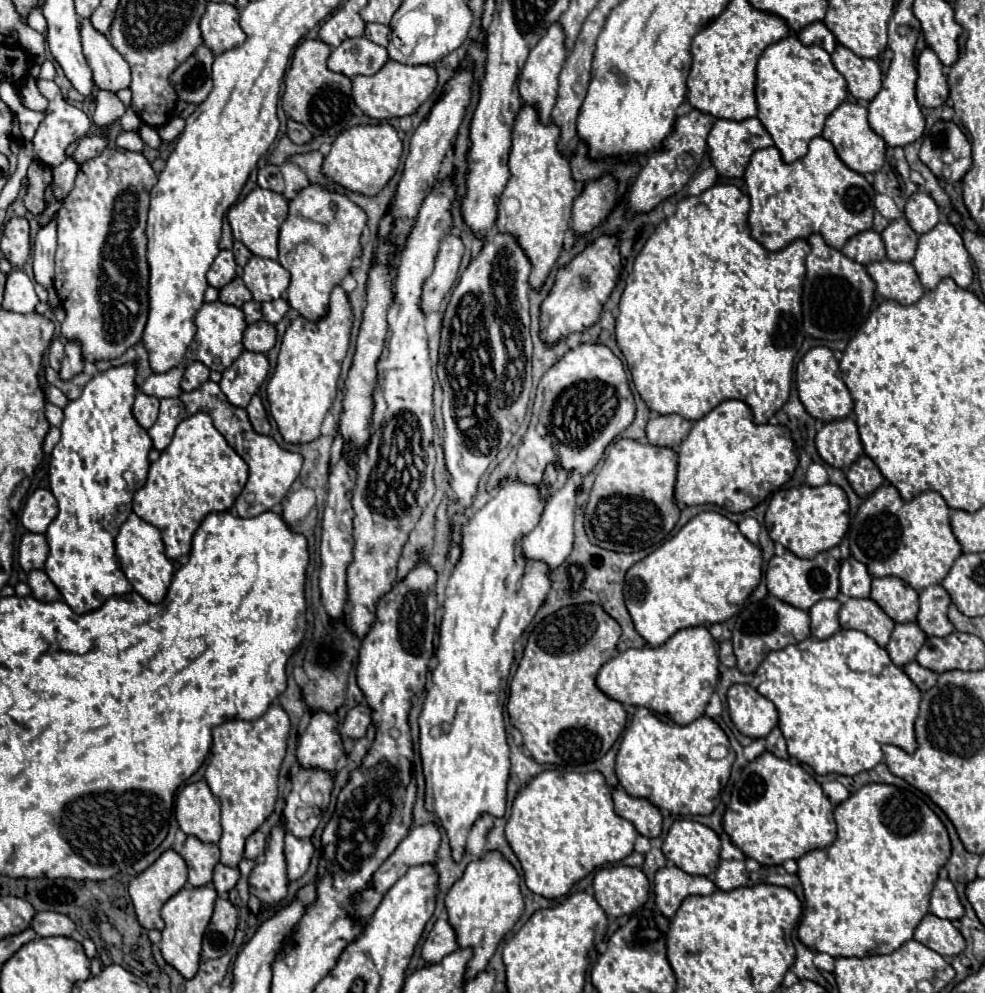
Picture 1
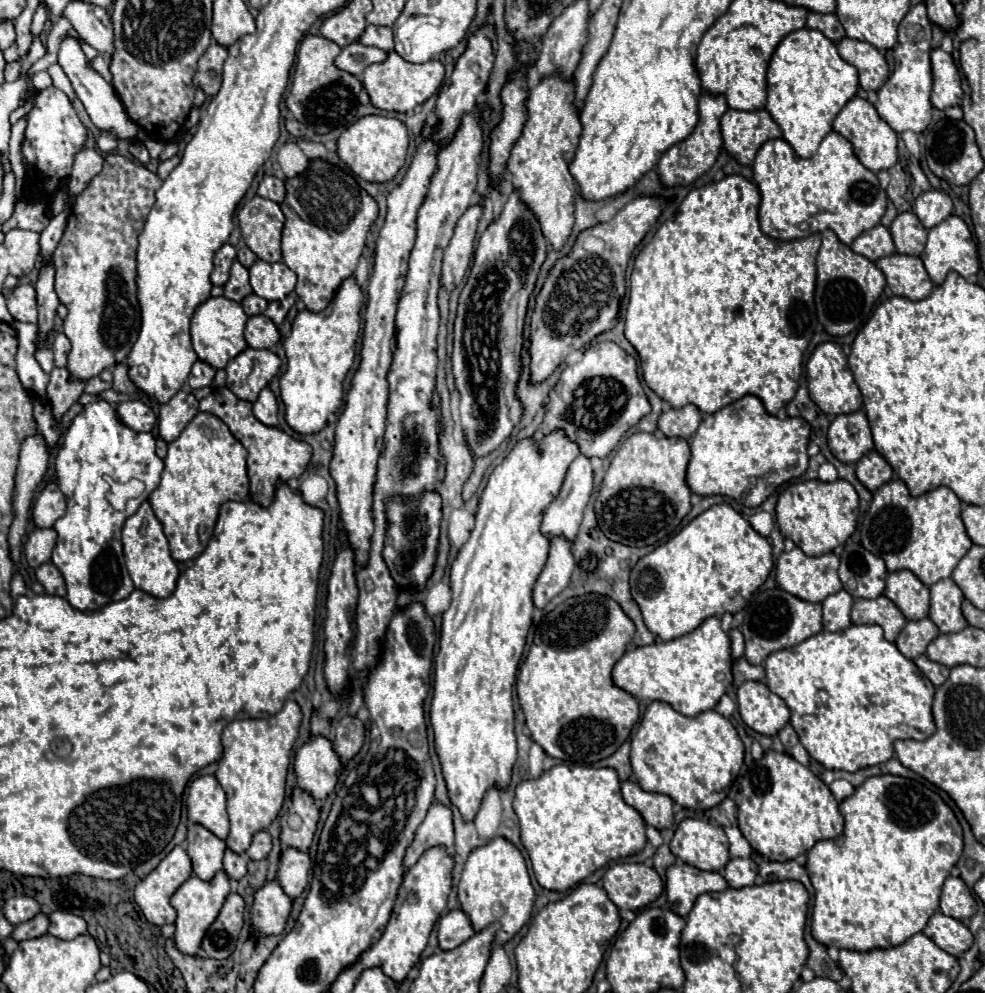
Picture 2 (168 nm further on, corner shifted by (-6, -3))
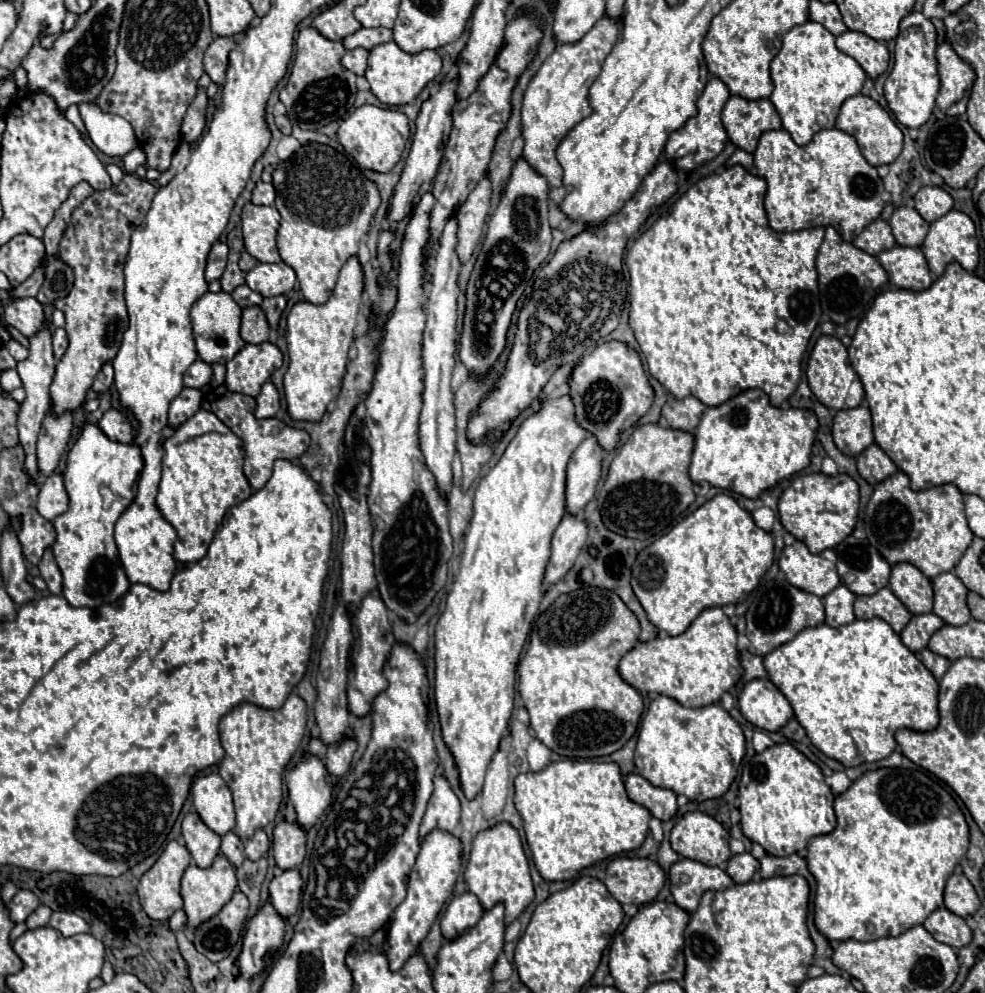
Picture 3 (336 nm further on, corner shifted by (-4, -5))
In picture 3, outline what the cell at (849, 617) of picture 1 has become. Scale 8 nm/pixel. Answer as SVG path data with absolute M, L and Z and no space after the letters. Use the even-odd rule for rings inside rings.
M880 588L872 596L858 596L854 602L854 614L860 620L878 616L878 618L886 620L896 634L900 634L902 628L912 618L908 608L894 596L894 592L890 588Z

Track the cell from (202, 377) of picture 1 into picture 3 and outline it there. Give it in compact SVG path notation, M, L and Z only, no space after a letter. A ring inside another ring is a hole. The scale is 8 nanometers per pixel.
M196 360L188 372L184 374L184 386L190 386L190 388L202 388L210 382L212 378L212 368L210 364L202 362L202 360Z

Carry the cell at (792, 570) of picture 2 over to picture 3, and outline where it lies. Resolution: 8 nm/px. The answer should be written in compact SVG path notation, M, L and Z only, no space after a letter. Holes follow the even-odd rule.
M796 540L792 546L782 550L778 564L792 586L804 592L812 592L820 598L840 584L834 550L810 554L806 544Z

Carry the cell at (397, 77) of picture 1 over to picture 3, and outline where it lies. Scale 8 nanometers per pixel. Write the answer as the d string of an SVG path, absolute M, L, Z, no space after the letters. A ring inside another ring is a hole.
M384 42L370 50L368 56L368 68L366 78L370 82L370 90L390 106L402 106L414 102L414 98L420 94L420 90L442 70L442 58L438 62L436 50L422 50L416 54L404 52L396 42Z

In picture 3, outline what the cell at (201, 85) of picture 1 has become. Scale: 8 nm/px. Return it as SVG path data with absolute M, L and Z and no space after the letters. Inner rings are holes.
M216 38L204 54L204 70L210 74L212 82L216 84L224 84L226 80L226 70L228 70L228 54L230 50L236 46L236 42L232 38Z

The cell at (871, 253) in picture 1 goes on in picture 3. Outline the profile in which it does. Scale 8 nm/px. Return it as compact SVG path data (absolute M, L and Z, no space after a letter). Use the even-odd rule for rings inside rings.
M878 218L878 220L870 222L870 224L854 238L852 244L854 244L856 248L860 248L860 250L864 250L864 252L868 252L868 254L872 254L872 256L876 256L876 254L880 254L882 250L890 250L890 248L896 244L896 240L894 240L894 236L892 236L890 224L884 222L882 218Z

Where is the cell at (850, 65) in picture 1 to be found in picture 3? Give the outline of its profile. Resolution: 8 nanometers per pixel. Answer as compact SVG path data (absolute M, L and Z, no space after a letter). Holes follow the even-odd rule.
M846 30L836 38L836 46L840 52L852 56L870 78L880 76L890 62L890 52L884 42L878 42L862 32Z

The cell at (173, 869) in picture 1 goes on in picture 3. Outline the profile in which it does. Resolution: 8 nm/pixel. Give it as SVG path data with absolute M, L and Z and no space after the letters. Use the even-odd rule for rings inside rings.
M178 840L168 842L168 846L164 848L162 856L156 860L156 864L140 878L138 884L138 898L146 910L146 914L150 914L150 918L154 920L168 920L178 908L182 908L182 896L180 896L180 878L184 874L184 870L192 864L192 854L188 852L186 846L182 846Z

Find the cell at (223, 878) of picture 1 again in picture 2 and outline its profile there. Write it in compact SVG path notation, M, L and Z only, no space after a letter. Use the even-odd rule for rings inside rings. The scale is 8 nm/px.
M226 852L224 854L224 872L228 874L230 880L240 880L246 874L246 856Z

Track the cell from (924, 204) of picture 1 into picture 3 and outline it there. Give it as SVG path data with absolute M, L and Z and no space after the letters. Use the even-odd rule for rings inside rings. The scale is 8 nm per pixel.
M924 186L924 188L920 188L916 192L916 196L914 196L914 202L916 202L918 214L926 222L938 220L946 212L950 212L952 204L954 204L952 196L944 188L938 188L938 186Z

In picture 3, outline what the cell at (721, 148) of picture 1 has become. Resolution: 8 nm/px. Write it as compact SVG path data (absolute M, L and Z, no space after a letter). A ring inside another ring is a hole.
M730 96L722 110L722 122L730 140L746 152L756 150L762 132L782 128L780 116L770 98L746 100L742 96Z

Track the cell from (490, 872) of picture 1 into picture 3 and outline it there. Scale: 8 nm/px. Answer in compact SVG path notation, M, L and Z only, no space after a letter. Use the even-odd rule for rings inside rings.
M500 822L488 830L482 830L474 838L472 854L470 854L464 878L466 878L468 890L480 898L484 908L490 908L498 902L506 904L506 924L516 920L534 898L530 862L528 862L528 856L524 854L518 830L510 822Z

